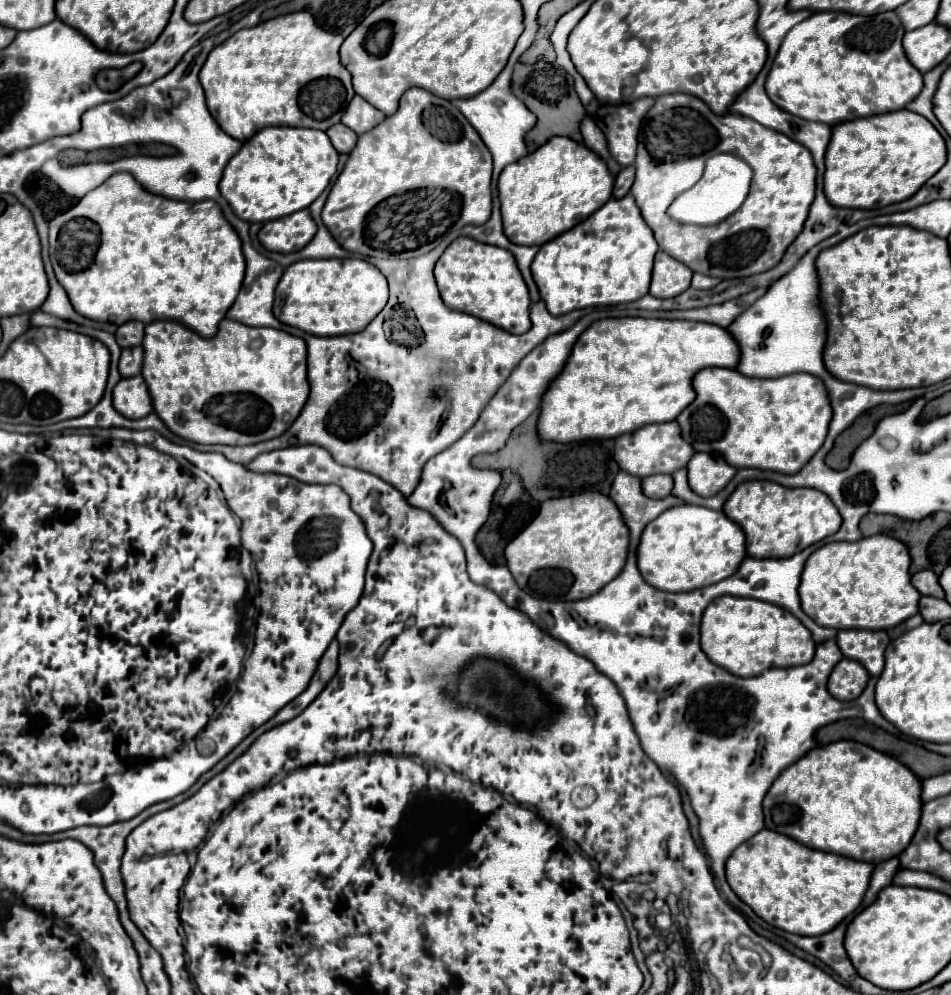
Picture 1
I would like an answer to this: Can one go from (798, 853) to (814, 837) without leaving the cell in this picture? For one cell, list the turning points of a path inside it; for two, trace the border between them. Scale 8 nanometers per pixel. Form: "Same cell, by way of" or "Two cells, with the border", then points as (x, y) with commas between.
Two cells, with the border (765, 827), (768, 830), (774, 830), (774, 832), (794, 838), (794, 840), (810, 846), (810, 848), (835, 852), (848, 858), (871, 862), (875, 865)

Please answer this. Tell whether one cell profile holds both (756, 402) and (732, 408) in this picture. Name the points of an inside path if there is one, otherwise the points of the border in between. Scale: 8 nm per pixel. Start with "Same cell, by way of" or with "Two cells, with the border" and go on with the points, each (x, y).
Same cell, by way of (742, 400)

